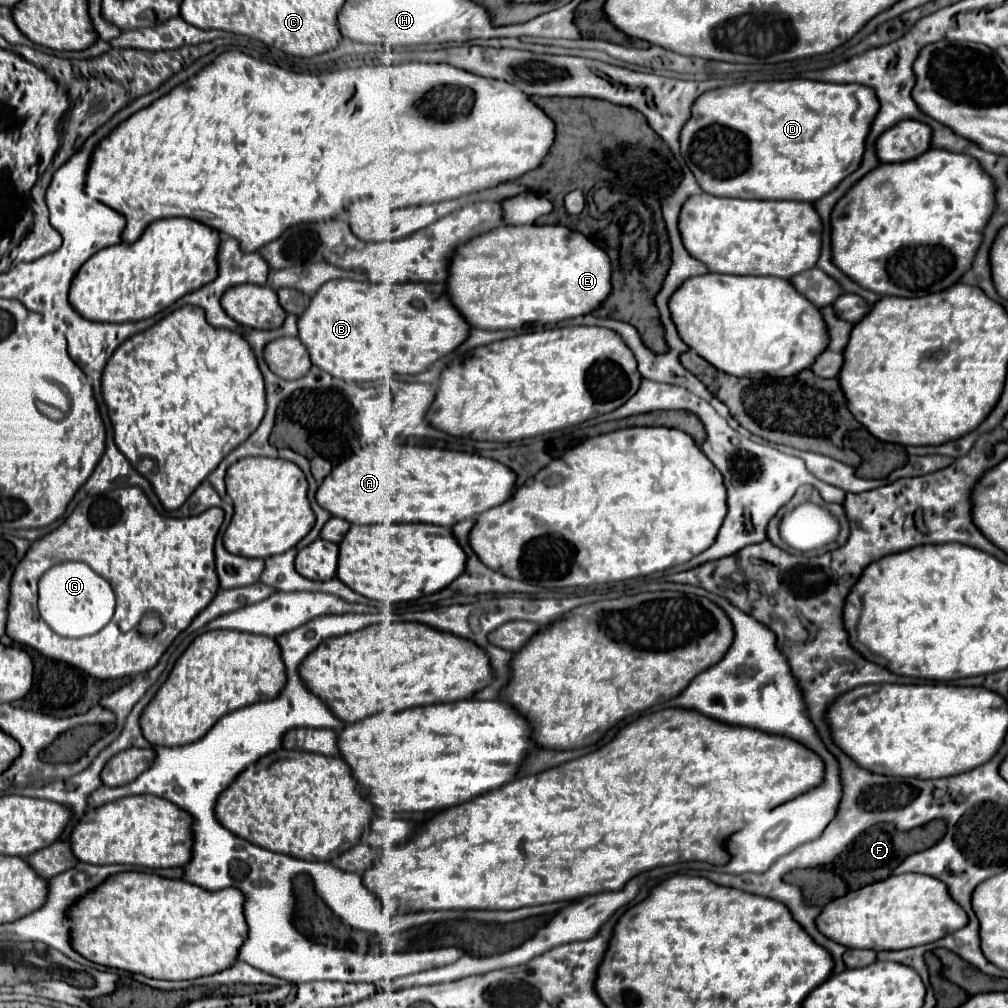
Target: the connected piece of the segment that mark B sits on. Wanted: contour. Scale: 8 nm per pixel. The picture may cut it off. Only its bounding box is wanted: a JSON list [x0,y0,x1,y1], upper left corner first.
[297,279,469,381]

